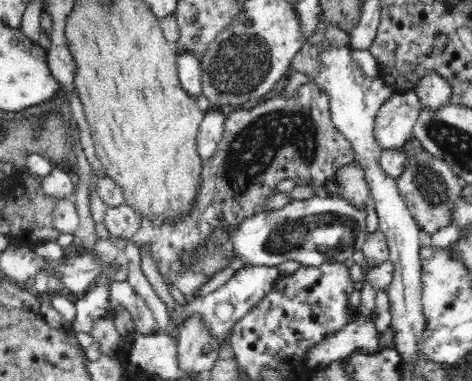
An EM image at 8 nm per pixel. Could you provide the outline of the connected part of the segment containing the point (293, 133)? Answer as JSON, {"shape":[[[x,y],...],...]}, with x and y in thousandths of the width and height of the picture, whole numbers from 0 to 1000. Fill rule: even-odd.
{"shape":[[[657,210],[638,220],[617,257],[587,249],[532,289],[479,289],[470,365],[447,415],[428,430],[426,509],[411,551],[371,596],[328,596],[307,577],[278,627],[294,656],[314,651],[350,735],[403,782],[447,735],[439,717],[413,711],[409,682],[460,604],[498,604],[523,572],[553,562],[553,535],[587,478],[638,467],[686,483],[714,441],[750,423],[744,375],[701,315],[693,234]]]}

